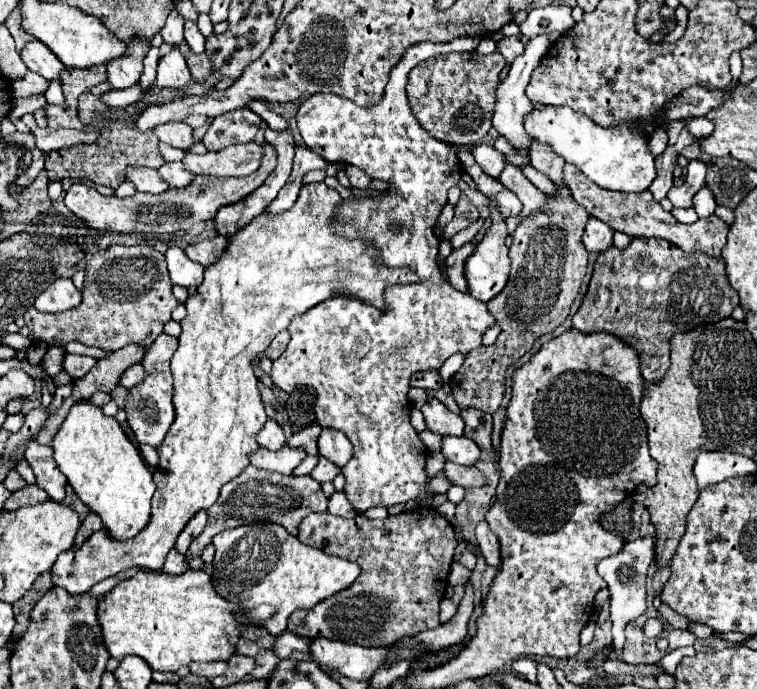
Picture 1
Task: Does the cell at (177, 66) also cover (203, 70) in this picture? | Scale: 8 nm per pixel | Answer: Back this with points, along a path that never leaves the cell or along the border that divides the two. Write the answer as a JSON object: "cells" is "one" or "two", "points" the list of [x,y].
{"cells":"two","points":[[178,46],[194,80]]}

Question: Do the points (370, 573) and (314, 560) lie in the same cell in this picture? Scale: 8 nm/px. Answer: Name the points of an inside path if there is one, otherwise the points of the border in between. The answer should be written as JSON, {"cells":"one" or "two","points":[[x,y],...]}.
{"cells":"two","points":[[335,594],[345,590],[355,582],[355,579],[360,575],[359,565],[348,559],[329,555],[320,549],[312,548],[297,539]]}

